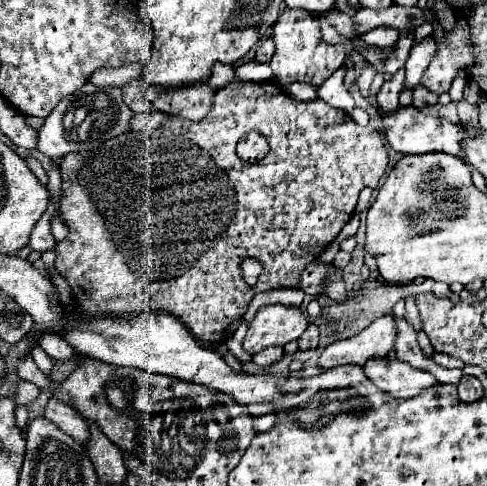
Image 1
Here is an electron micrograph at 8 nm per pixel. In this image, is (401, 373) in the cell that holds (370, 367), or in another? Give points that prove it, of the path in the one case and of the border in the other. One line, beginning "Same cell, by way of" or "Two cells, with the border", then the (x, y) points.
Same cell, by way of (385, 376)

